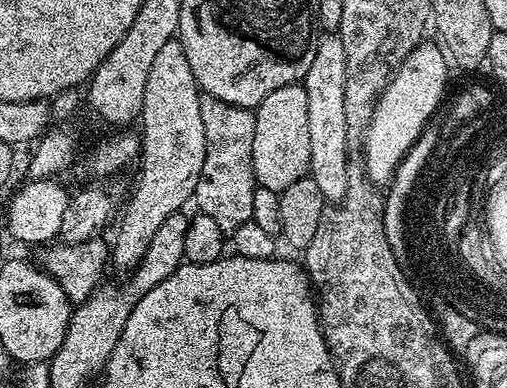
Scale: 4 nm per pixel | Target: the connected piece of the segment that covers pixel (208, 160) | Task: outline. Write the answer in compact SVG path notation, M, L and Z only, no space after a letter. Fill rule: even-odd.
M203 95L199 104L201 125L205 125L205 165L193 203L202 214L213 217L224 233L230 233L250 223L253 217L253 193L257 186L253 169L255 113L252 108L238 107L212 95Z

